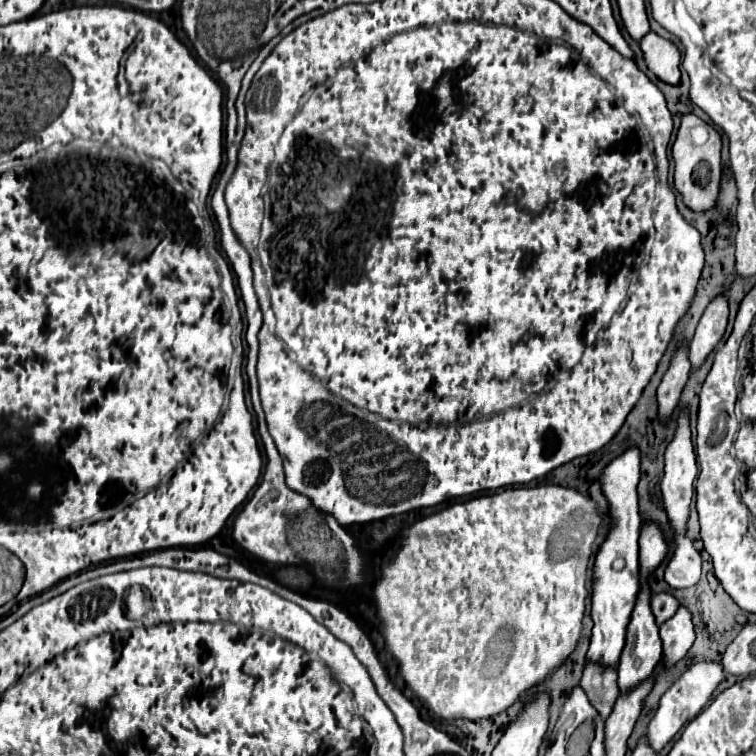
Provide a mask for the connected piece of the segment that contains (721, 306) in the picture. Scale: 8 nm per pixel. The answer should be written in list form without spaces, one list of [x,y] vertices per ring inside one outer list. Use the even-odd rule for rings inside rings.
[[[721,293],[703,311],[703,317],[691,339],[689,347],[691,347],[693,369],[699,367],[705,361],[705,357],[715,349],[715,345],[721,341],[727,327],[727,317],[729,317],[729,303],[727,295]]]

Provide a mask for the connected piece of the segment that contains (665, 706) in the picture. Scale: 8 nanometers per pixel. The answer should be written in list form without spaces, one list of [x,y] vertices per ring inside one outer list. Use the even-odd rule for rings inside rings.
[[[701,661],[691,665],[669,689],[667,693],[661,697],[659,701],[659,709],[655,711],[651,723],[647,725],[647,737],[651,741],[651,747],[655,751],[661,751],[691,719],[695,719],[701,709],[707,705],[707,701],[711,699],[713,691],[717,689],[717,685],[725,679],[725,671],[723,665],[719,661]]]

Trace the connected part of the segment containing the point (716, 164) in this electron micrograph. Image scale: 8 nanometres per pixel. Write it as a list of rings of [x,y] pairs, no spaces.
[[[693,113],[683,115],[677,139],[673,143],[673,161],[675,161],[675,189],[683,195],[683,201],[693,211],[707,211],[715,207],[721,181],[721,135],[719,131],[699,119]]]

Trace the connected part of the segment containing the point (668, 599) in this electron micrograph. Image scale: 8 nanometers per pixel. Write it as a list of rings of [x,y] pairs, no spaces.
[[[657,593],[651,597],[651,611],[655,615],[657,625],[667,621],[671,615],[675,615],[677,607],[679,607],[679,601],[669,593]]]

